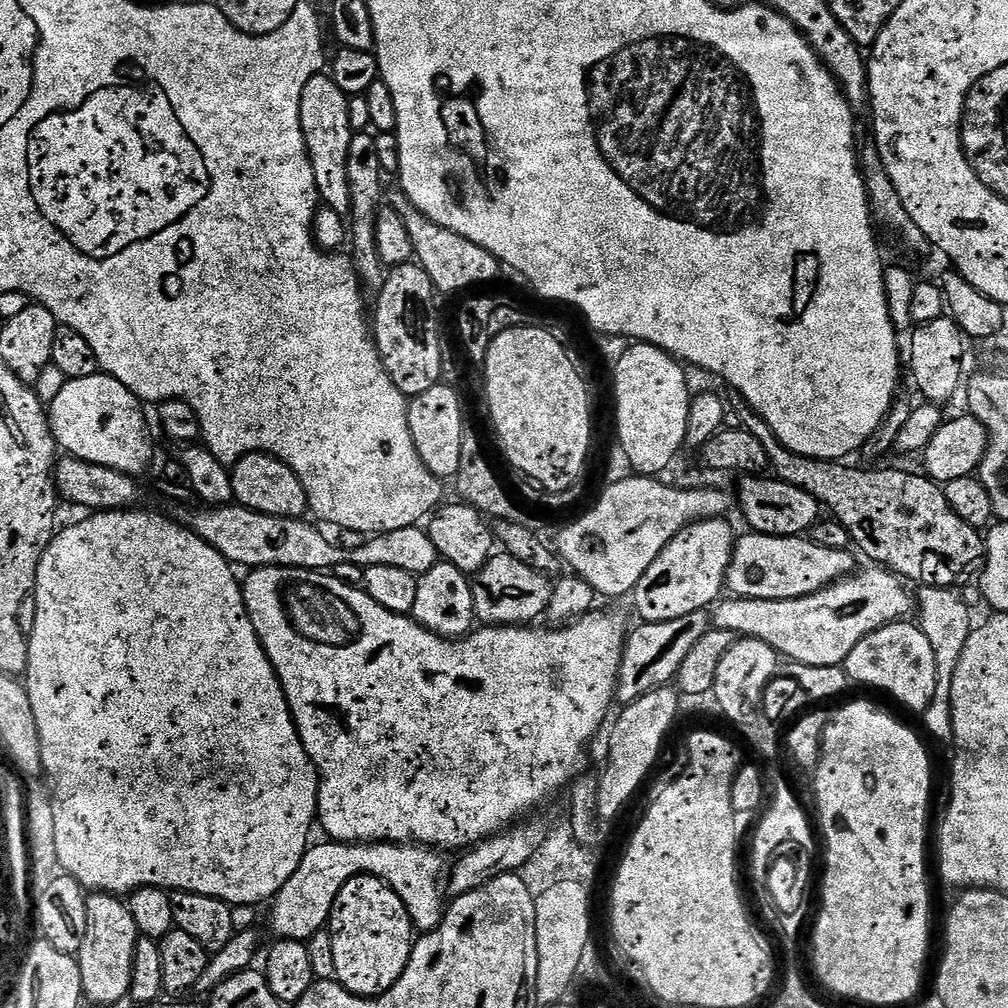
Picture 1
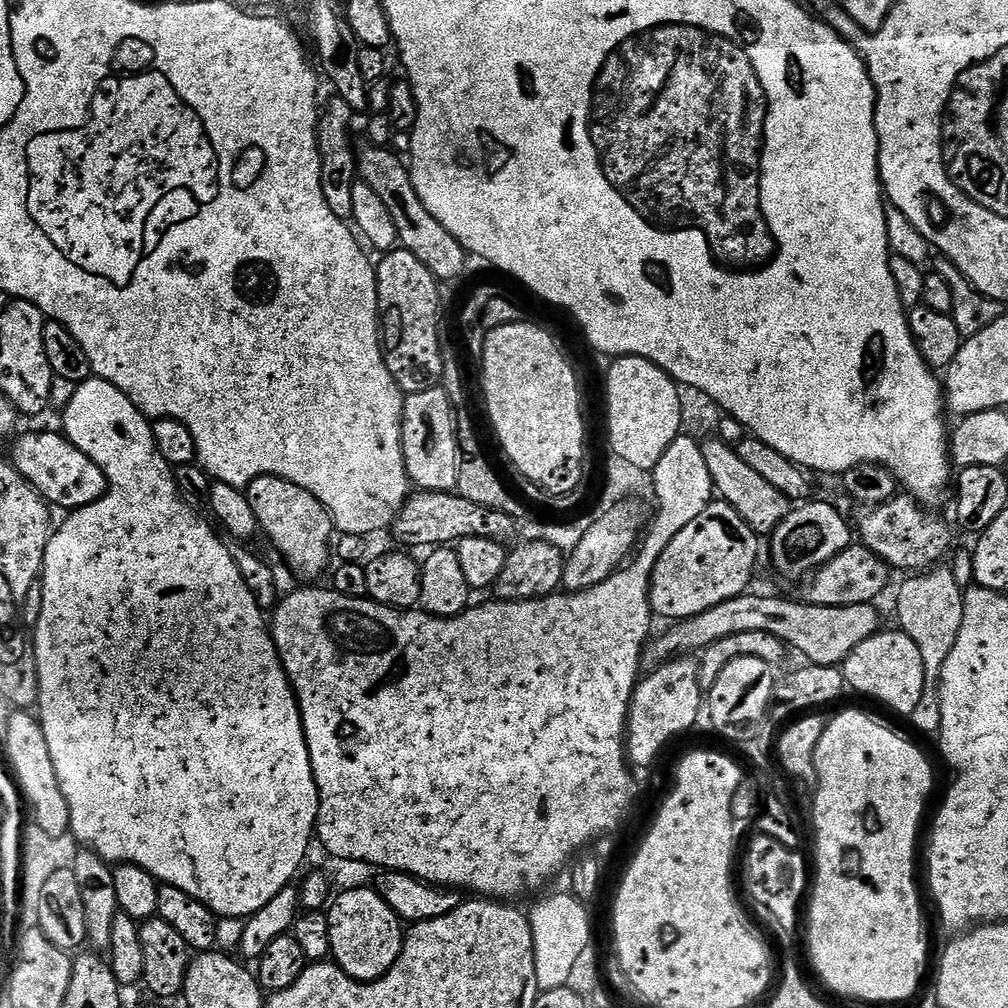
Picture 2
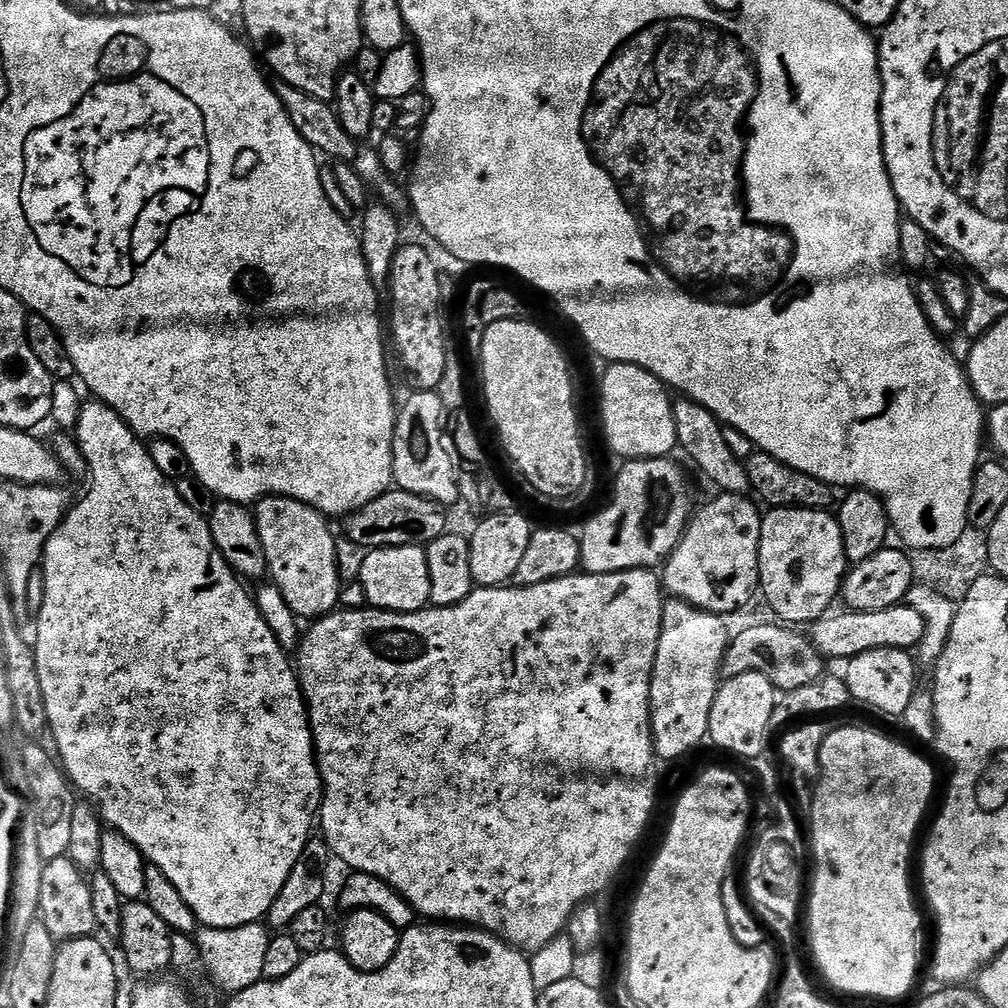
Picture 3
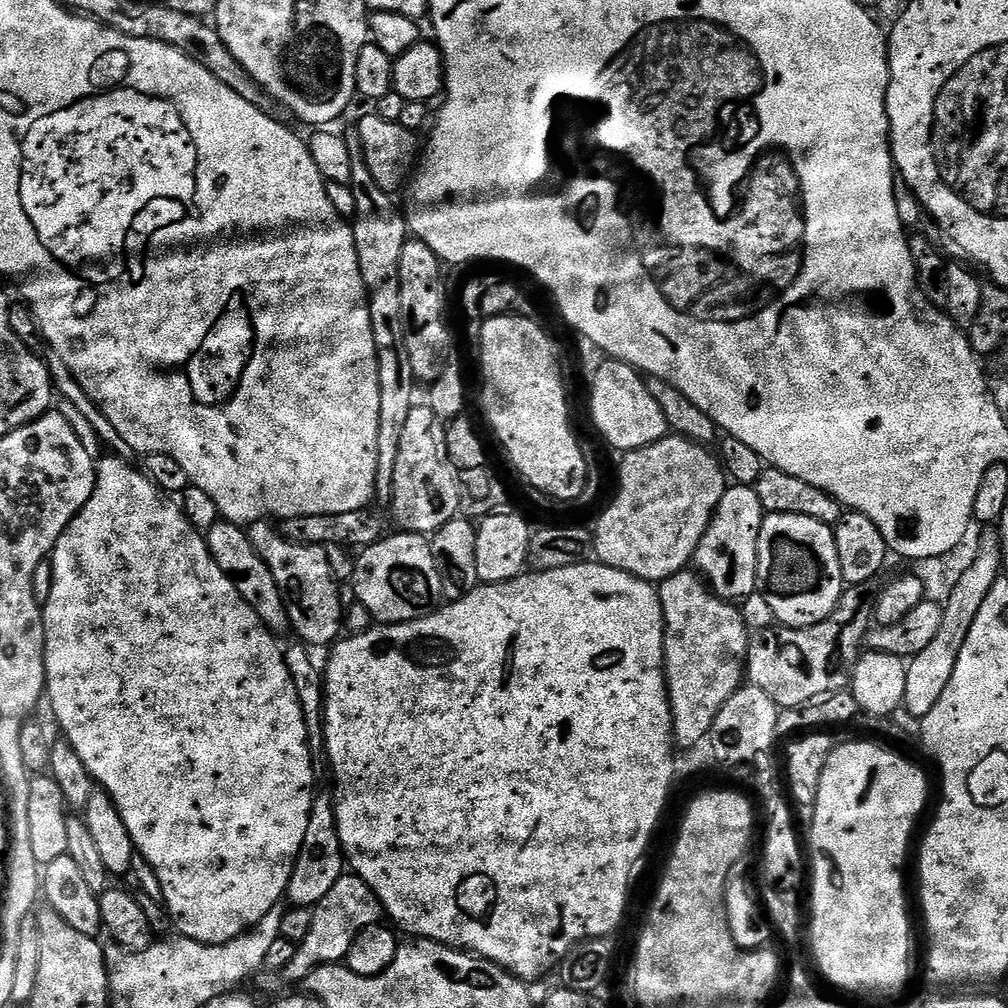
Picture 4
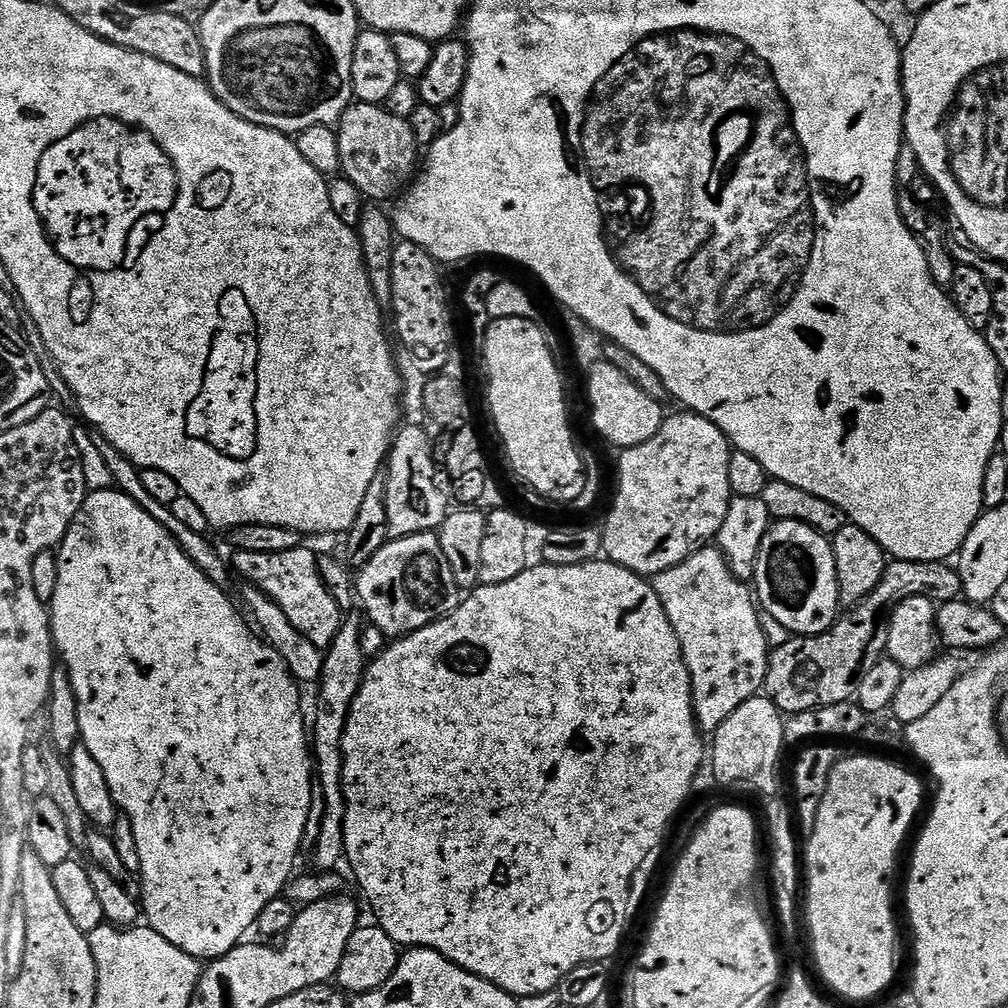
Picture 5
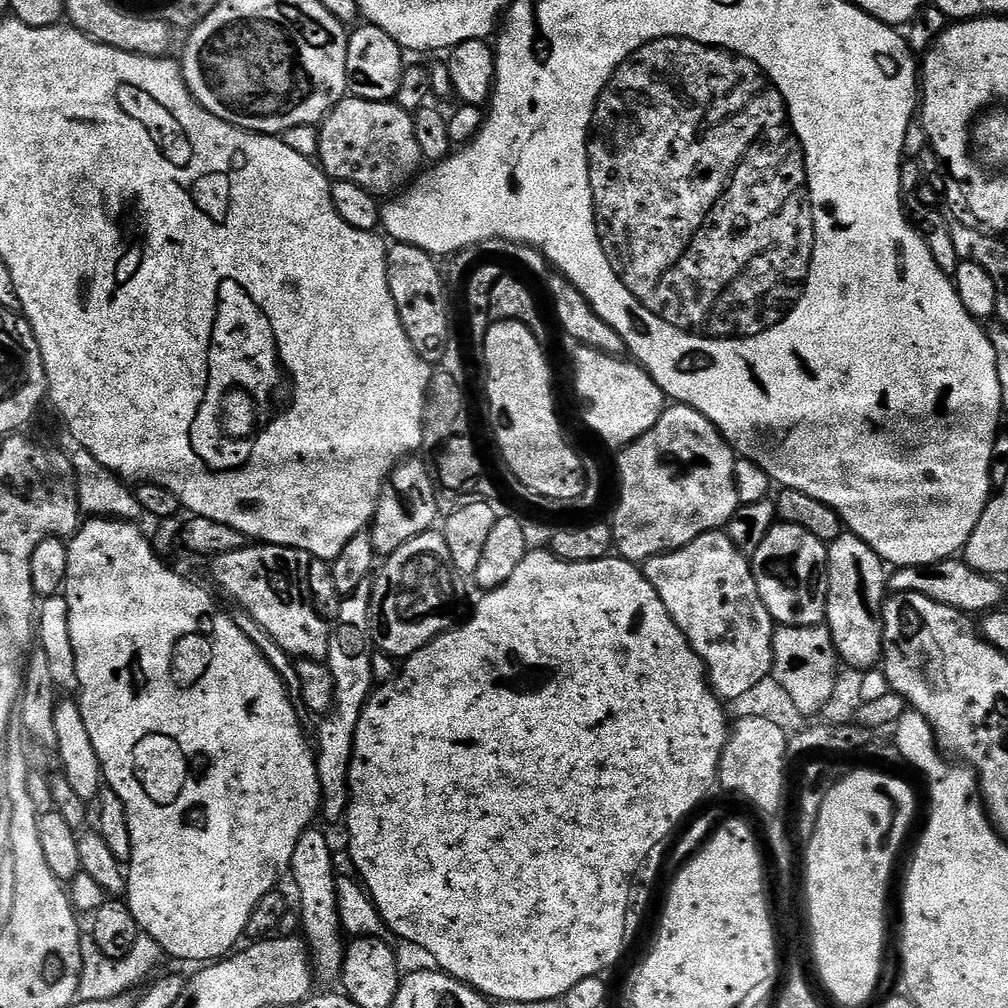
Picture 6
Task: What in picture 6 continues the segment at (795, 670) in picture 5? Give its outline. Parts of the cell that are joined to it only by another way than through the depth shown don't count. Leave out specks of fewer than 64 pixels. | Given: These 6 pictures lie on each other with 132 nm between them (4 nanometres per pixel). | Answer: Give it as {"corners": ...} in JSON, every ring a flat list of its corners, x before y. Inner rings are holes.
{"corners":[[960,558,939,560,937,564,927,564,917,568,896,568,893,573,893,576,891,573,886,580,887,587,893,593,917,592,939,604,949,604,951,608,956,608,965,614,973,614,972,612,987,614,999,609,1000,599,1004,596,999,579,983,576]]}

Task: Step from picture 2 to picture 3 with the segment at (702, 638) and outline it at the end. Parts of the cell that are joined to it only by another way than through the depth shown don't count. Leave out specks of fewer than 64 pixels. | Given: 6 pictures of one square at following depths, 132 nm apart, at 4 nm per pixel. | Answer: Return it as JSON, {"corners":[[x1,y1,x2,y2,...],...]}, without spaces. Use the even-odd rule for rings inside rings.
{"corners":[[906,602,890,606,886,610,873,612,854,612,843,610,837,616,825,614,815,621,810,628,810,639,821,656,847,662,853,656,866,654,866,650,902,650,915,649,922,638,924,623,922,614,914,610]]}

